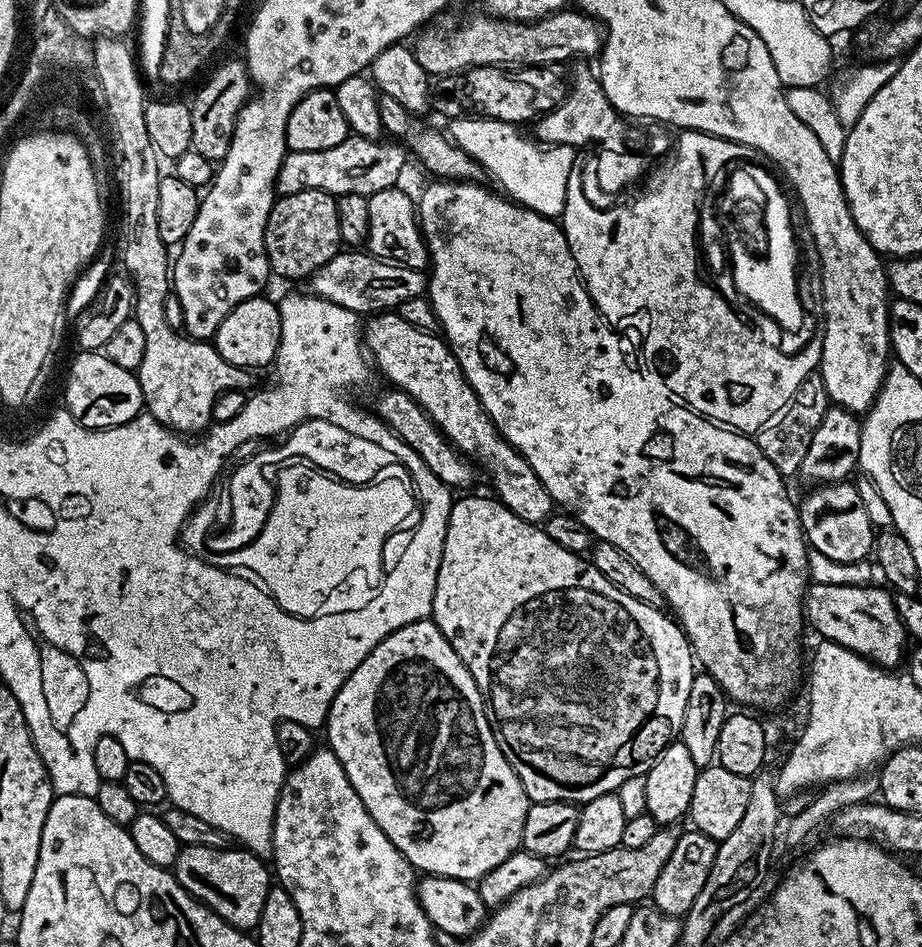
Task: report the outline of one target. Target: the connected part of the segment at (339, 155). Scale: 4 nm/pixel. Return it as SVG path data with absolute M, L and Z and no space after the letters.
M350 134L342 142L338 142L338 146L330 146L330 150L298 150L297 152L288 152L285 155L282 166L278 170L278 178L276 179L276 190L280 196L289 196L290 194L298 194L298 190L326 190L332 196L338 197L342 194L362 194L363 196L370 197L375 194L378 190L386 190L387 188L397 187L400 175L404 172L404 156L406 157L406 152L399 143L387 142L388 144L383 144L383 139L377 138L375 140L367 140L364 136L358 136L355 134Z

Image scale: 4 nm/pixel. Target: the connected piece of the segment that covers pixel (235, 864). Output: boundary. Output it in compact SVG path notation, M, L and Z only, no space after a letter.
M183 846L174 865L174 875L194 899L241 930L252 930L259 925L266 894L274 884L269 865L240 846Z

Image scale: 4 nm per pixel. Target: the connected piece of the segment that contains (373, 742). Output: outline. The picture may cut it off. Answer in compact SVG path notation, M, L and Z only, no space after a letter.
M429 618L410 622L406 626L394 630L394 634L390 634L382 642L378 642L378 646L374 646L374 650L370 650L370 654L366 654L366 658L358 666L358 670L354 670L350 674L350 678L346 678L342 690L338 690L332 708L328 711L327 728L327 747L332 749L338 762L342 762L342 766L346 770L346 778L350 778L350 782L354 786L358 798L362 798L370 818L374 818L374 822L378 822L382 834L386 834L386 838L390 838L390 842L394 842L394 846L398 846L398 850L412 863L417 873L476 882L490 870L494 870L494 866L506 862L506 858L510 858L510 854L521 847L522 826L526 822L530 803L528 795L524 792L518 774L514 774L510 762L506 762L502 750L498 750L498 742L494 742L494 734L490 730L490 722L484 712L484 699L474 678L470 678L470 670L466 670L462 658L458 658L458 654L454 654L454 646L450 646L450 642L446 642L446 638L442 634L442 630L438 630L435 620Z

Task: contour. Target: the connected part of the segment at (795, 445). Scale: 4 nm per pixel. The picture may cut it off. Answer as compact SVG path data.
M819 371L809 373L809 375L798 386L793 398L784 407L775 422L759 428L754 434L756 444L770 458L774 465L774 470L778 470L785 478L794 477L799 473L802 466L802 458L806 458L806 450L810 450L810 438L814 438L814 430L818 430L818 425L822 423L822 414L830 407L826 382L820 376Z

